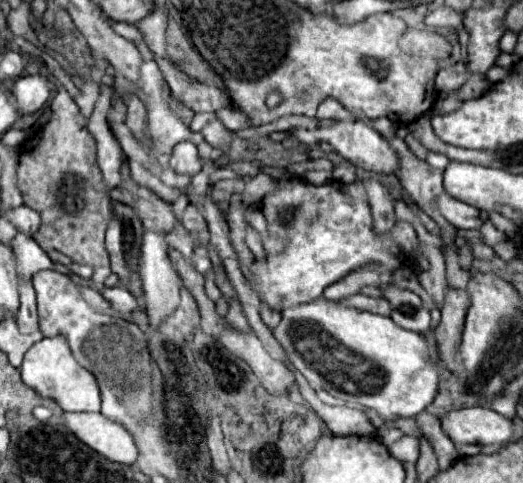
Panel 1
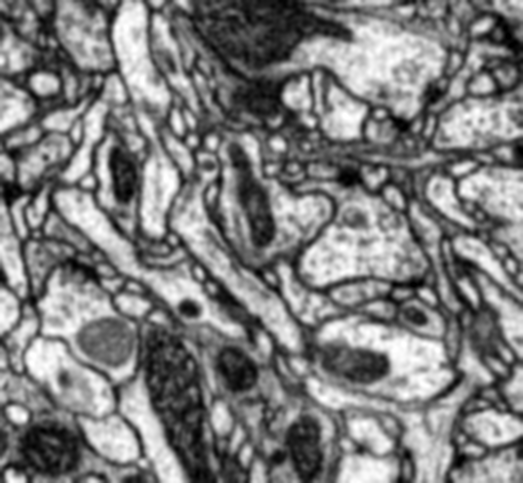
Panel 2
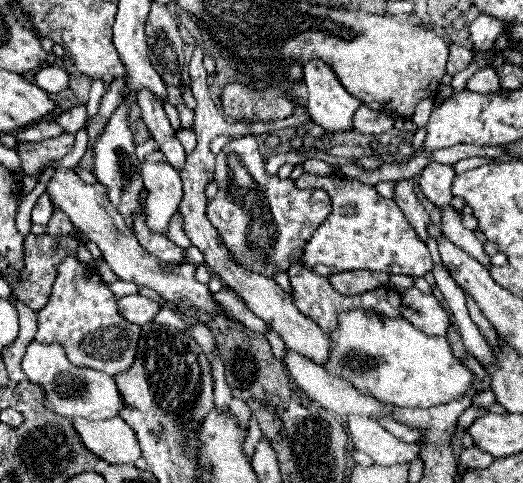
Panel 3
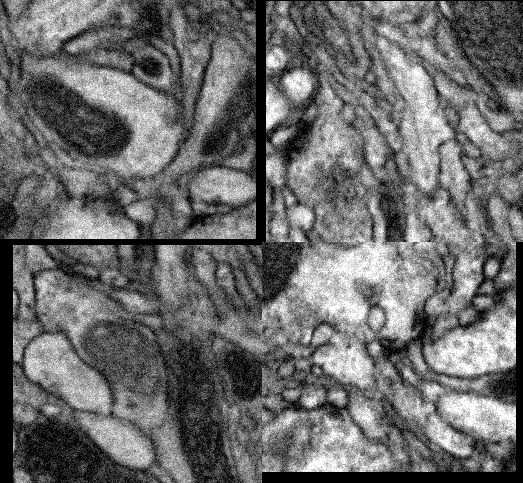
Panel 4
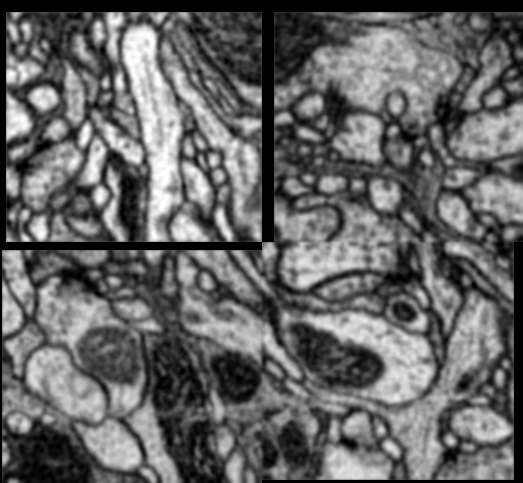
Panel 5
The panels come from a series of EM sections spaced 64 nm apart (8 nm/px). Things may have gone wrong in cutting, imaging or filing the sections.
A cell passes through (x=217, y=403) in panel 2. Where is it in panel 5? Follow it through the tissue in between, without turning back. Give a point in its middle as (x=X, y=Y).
(x=226, y=441)

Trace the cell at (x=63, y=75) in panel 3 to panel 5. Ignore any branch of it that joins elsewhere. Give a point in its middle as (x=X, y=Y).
(x=43, y=98)

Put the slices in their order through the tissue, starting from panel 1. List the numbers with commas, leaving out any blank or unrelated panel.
1, 4, 5, 2, 3

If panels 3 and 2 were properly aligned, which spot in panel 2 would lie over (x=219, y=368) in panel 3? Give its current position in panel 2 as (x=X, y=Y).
(x=214, y=370)

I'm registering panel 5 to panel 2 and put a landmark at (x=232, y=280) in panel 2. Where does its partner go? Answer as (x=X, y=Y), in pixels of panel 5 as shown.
(x=234, y=288)

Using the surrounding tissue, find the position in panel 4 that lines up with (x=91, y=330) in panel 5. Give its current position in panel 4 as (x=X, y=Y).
(x=93, y=320)

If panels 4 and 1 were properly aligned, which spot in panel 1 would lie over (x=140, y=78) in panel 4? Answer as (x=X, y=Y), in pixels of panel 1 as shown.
(x=400, y=323)

